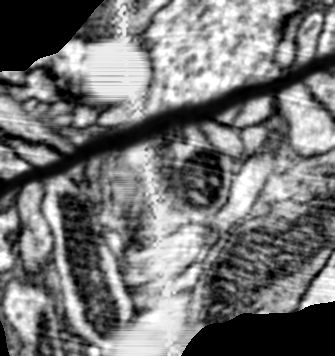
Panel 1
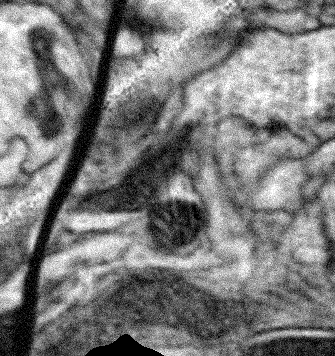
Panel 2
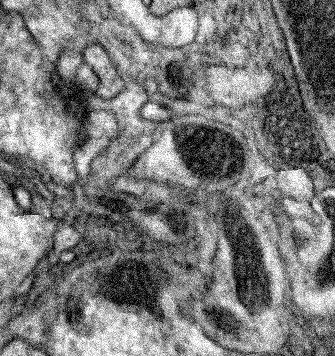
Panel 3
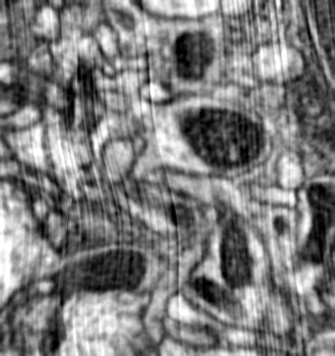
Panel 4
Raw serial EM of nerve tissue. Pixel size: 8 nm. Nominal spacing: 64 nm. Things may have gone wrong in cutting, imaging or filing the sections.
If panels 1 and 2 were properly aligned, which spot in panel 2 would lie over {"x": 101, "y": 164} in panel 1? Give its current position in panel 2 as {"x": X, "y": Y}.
{"x": 105, "y": 134}

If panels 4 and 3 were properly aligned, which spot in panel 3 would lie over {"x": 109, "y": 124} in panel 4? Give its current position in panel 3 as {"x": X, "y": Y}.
{"x": 100, "y": 142}

